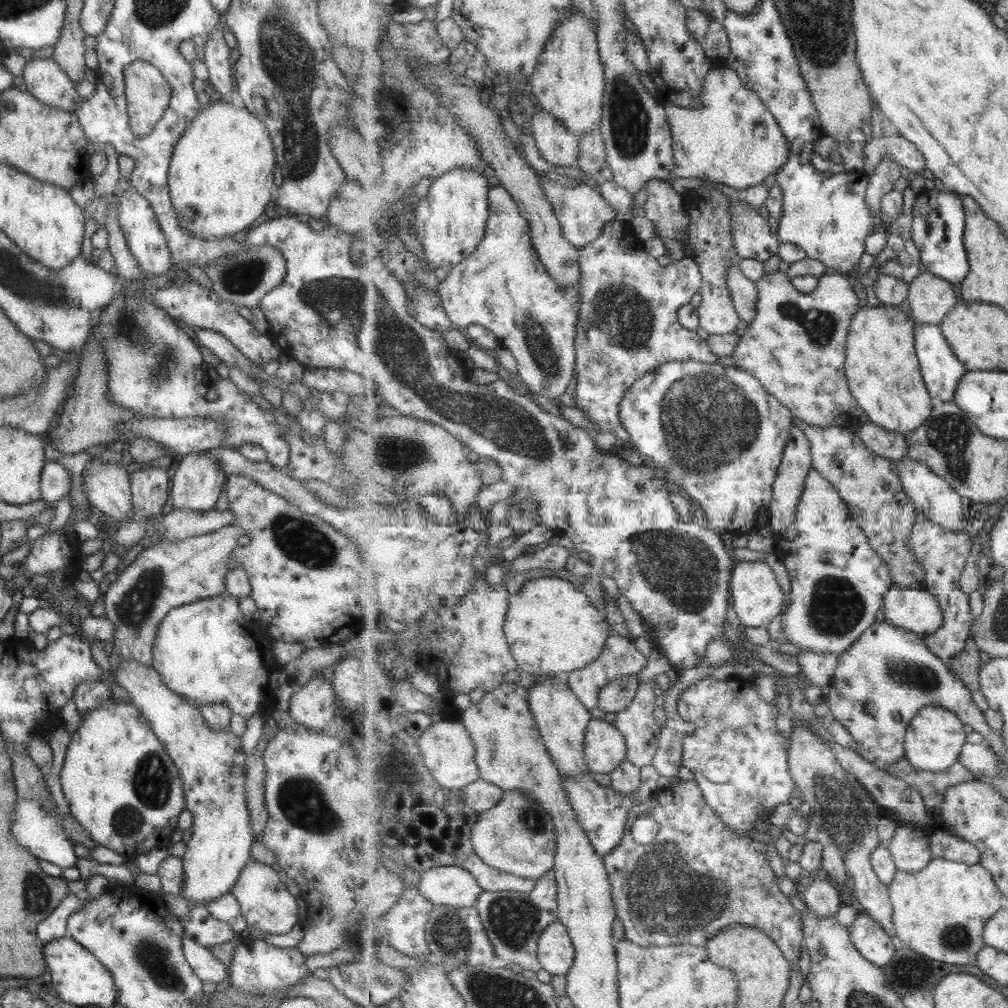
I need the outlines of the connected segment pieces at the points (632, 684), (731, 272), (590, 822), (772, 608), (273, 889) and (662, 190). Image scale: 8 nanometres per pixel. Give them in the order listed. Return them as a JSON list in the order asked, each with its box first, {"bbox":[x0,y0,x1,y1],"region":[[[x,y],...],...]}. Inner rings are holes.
[{"bbox":[598,674,640,713],"region":[[[640,674],[610,682],[601,690],[598,708],[607,713],[625,711],[635,698],[639,685]]]},{"bbox":[728,265,759,325],"region":[[[731,265],[728,270],[730,291],[733,295],[735,308],[741,320],[749,325],[757,314],[759,291],[756,282],[745,276],[739,265]]]},{"bbox":[563,764,661,857],"region":[[[652,764],[643,767],[641,788],[636,794],[630,794],[630,796],[623,796],[611,786],[603,787],[599,785],[593,775],[594,773],[588,772],[583,776],[563,776],[563,782],[568,792],[571,806],[574,807],[578,820],[581,826],[584,826],[591,844],[602,857],[605,857],[621,844],[625,828],[627,828],[629,810],[633,806],[648,804],[651,801],[651,794],[658,789],[657,780],[661,778],[661,775]]]},{"bbox":[731,562,785,628],"region":[[[738,562],[731,580],[731,608],[735,619],[746,626],[759,628],[767,626],[785,606],[785,594],[766,562]]]},{"bbox":[230,858,298,935],"region":[[[251,858],[241,869],[235,884],[230,888],[230,893],[237,899],[241,916],[245,918],[246,925],[254,927],[256,930],[262,930],[269,935],[284,935],[290,932],[291,928],[298,922],[297,904],[295,898],[285,889],[284,880],[278,870],[273,870],[271,866],[257,863]]]},{"bbox":[644,179,695,257],"region":[[[651,179],[645,186],[644,216],[657,225],[661,240],[680,240],[684,256],[695,257],[689,248],[688,230],[691,218],[685,213],[683,196],[675,191],[669,180]]]}]

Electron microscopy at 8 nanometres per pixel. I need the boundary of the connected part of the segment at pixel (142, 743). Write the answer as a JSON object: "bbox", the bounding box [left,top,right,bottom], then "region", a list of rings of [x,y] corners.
{"bbox":[59,698,186,863],"region":[[[111,698],[107,702],[103,702],[101,707],[95,707],[95,709],[91,711],[85,711],[85,713],[81,713],[80,716],[82,718],[81,724],[78,729],[70,735],[70,741],[68,742],[59,773],[60,789],[67,801],[71,817],[83,827],[83,830],[91,837],[92,841],[117,854],[123,855],[126,863],[133,861],[139,854],[149,852],[149,850],[167,849],[170,846],[171,833],[176,829],[177,816],[186,808],[178,772],[175,770],[175,766],[173,766],[162,744],[155,738],[149,723],[143,719],[141,712],[133,705],[123,703],[123,701],[121,703],[115,703]]]}

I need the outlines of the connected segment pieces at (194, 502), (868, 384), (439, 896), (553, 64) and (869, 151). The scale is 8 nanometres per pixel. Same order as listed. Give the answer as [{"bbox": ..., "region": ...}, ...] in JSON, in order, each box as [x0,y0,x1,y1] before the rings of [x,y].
[{"bbox":[169,453,226,512],"region":[[[190,453],[182,456],[169,488],[169,509],[204,512],[215,509],[226,478],[215,459]]]},{"bbox":[846,305,934,436],"region":[[[862,305],[852,322],[846,350],[846,375],[850,391],[866,413],[868,420],[871,424],[905,436],[917,431],[934,409],[933,398],[927,390],[915,346],[914,330],[917,324],[913,316],[909,317],[893,306]]]},{"bbox":[420,866,484,908],"region":[[[438,866],[425,871],[420,890],[437,906],[470,908],[476,907],[484,888],[470,870],[458,866]]]},{"bbox":[529,9,607,138],"region":[[[573,9],[563,26],[559,26],[553,37],[547,41],[546,48],[542,52],[538,65],[529,81],[532,93],[539,101],[538,106],[543,107],[547,112],[558,118],[569,130],[572,130],[581,138],[594,130],[602,128],[602,104],[605,102],[607,80],[606,69],[602,61],[602,55],[598,47],[598,34],[594,26],[583,14]]]},{"bbox":[864,131,926,178],"region":[[[893,131],[884,133],[879,139],[871,139],[864,153],[866,154],[864,178],[873,176],[877,165],[885,157],[891,157],[897,164],[914,173],[926,167],[926,158],[915,143]]]}]

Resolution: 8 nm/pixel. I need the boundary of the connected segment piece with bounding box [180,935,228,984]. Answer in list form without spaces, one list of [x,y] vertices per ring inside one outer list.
[[[183,935],[181,949],[191,971],[201,982],[217,984],[228,976],[228,970],[206,948]]]

